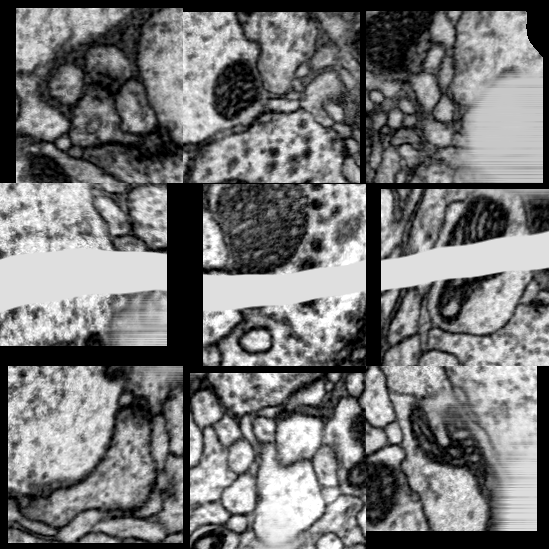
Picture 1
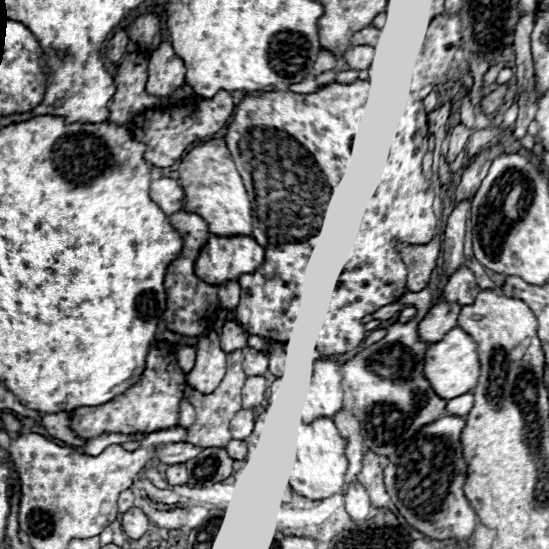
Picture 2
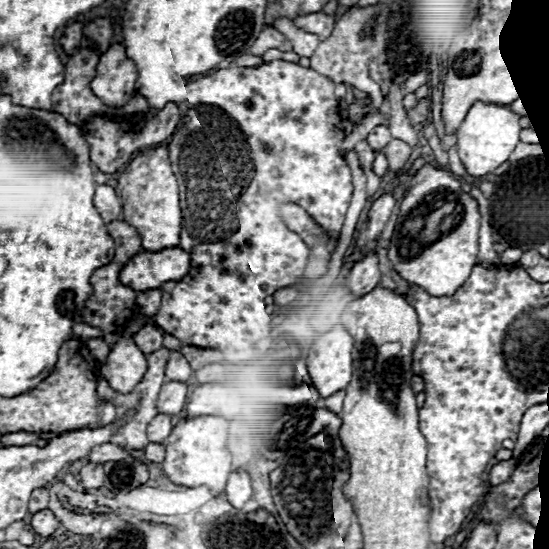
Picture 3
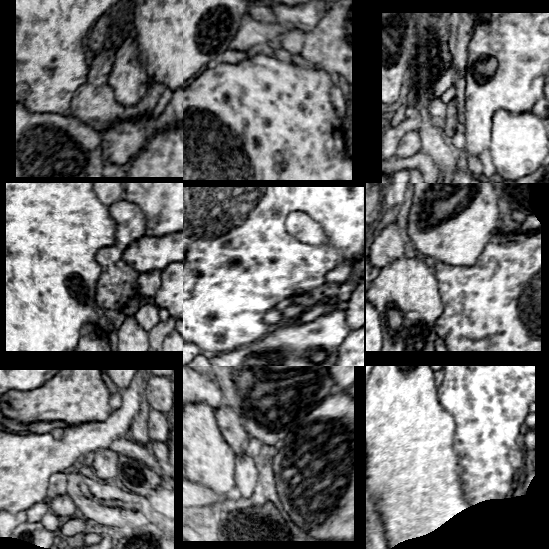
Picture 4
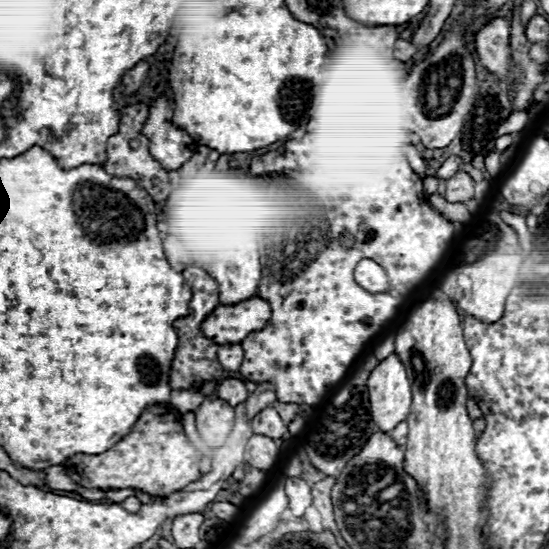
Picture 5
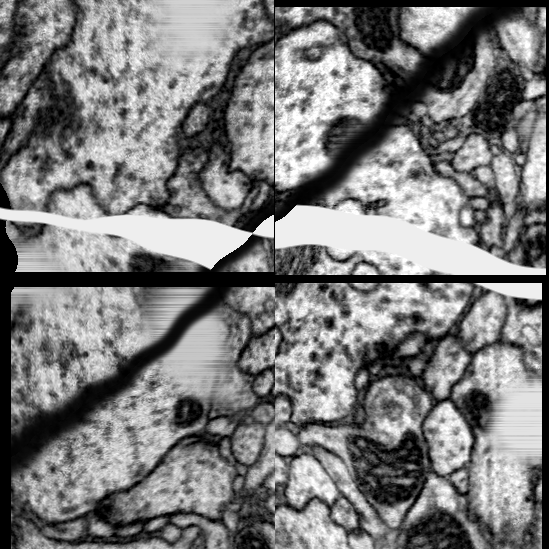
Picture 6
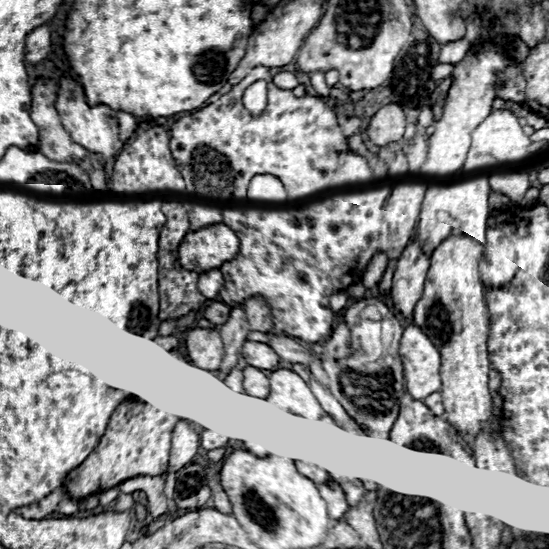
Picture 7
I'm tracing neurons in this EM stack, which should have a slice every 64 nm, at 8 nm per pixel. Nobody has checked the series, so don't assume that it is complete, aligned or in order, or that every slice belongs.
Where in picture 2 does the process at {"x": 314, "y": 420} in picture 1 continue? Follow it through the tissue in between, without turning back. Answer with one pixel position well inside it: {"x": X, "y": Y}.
{"x": 322, "y": 394}

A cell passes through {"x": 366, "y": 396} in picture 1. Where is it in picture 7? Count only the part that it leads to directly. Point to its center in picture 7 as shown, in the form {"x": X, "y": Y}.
{"x": 420, "y": 361}

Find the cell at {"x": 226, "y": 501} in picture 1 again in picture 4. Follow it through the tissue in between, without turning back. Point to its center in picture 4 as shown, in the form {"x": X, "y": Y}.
{"x": 158, "y": 429}

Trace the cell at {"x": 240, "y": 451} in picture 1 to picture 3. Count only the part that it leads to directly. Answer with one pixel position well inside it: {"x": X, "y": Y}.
{"x": 173, "y": 395}

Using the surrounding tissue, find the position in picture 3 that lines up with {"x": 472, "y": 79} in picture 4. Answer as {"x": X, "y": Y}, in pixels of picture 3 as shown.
{"x": 454, "y": 74}

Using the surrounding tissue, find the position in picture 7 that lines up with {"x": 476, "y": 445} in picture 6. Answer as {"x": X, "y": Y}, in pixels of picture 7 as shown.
{"x": 442, "y": 367}

